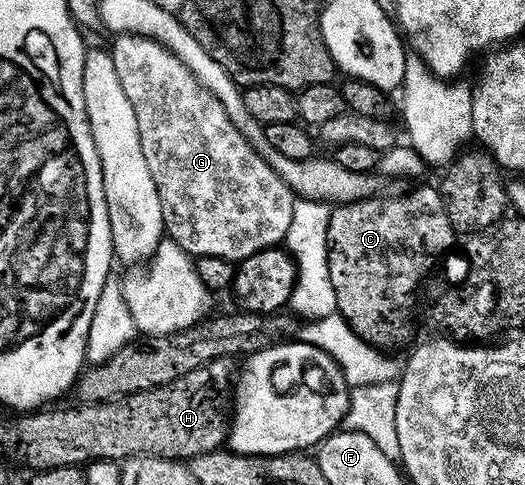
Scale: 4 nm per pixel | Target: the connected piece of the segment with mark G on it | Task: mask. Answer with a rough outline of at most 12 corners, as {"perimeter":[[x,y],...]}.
{"perimeter":[[151,36],[108,51],[169,239],[237,262],[296,194]]}

